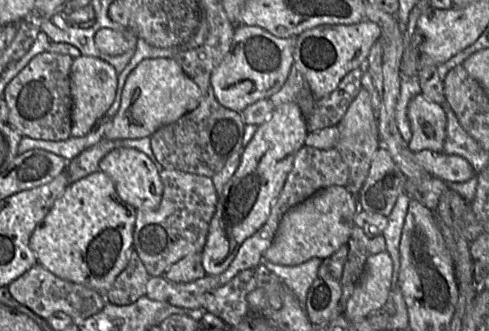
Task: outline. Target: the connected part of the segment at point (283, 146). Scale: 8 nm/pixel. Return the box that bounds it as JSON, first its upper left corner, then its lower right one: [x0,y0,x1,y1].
[201,102,308,275]

